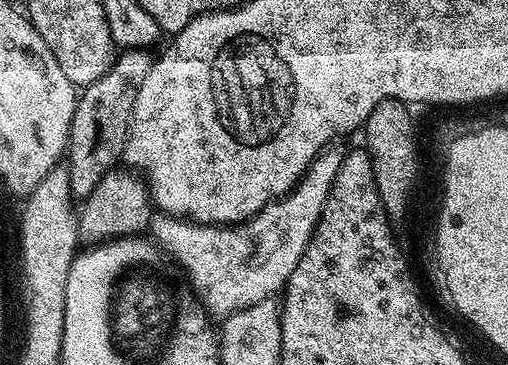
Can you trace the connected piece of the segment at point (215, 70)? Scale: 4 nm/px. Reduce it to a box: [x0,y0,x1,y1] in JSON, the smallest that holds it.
[207,37,296,149]

